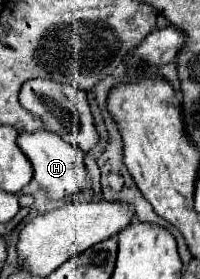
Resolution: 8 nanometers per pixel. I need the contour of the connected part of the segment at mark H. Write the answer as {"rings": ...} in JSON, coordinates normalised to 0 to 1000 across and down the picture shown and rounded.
{"rings":[[[195,466],[185,480],[95,480],[95,530],[135,552],[135,566],[165,588],[175,652],[205,667],[205,681],[225,681],[225,695],[255,717],[325,717],[335,703],[365,703],[425,674],[435,616],[420,541],[390,527],[345,523],[285,480],[235,466]]]}

